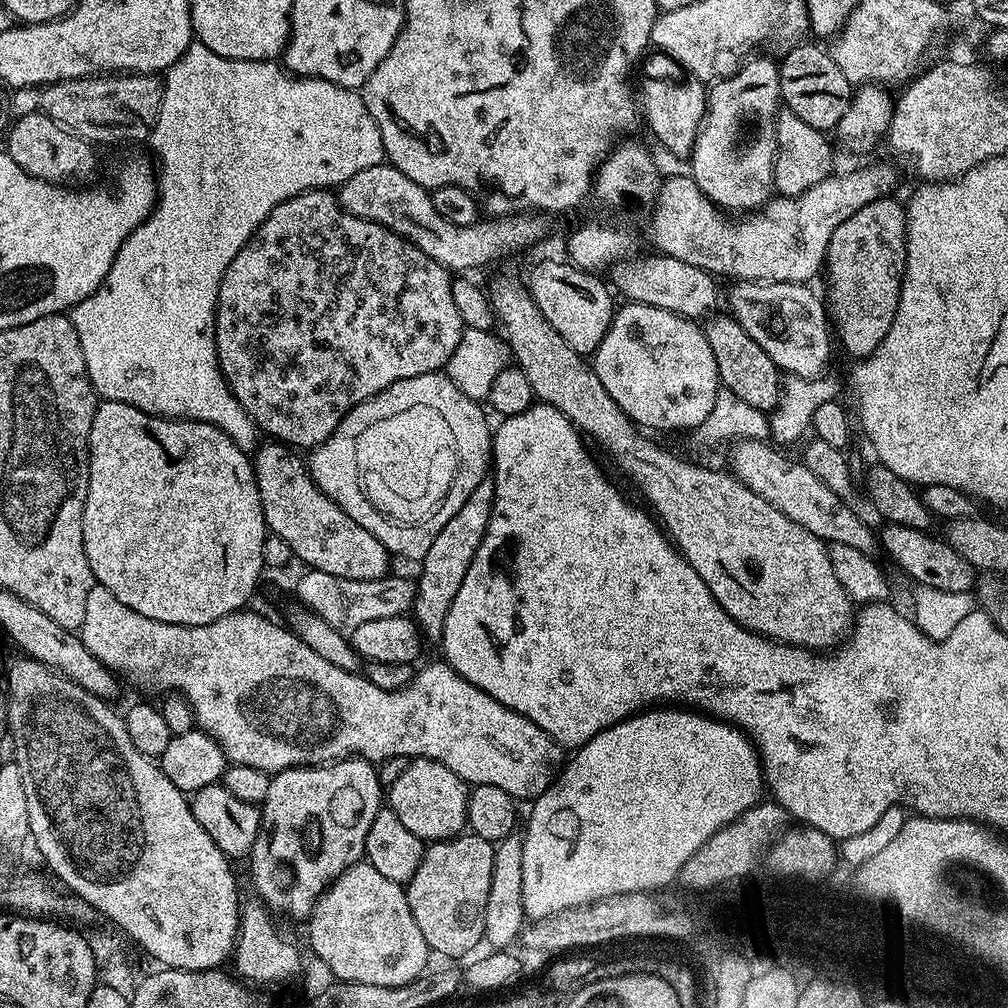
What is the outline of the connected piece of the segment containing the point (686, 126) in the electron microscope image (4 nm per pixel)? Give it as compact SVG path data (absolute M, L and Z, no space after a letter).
M685 75L684 82L671 80L668 76L656 76L644 84L642 96L642 120L648 123L656 140L672 156L691 157L692 147L700 126L704 123L704 112L708 108L708 93L705 81L696 76Z

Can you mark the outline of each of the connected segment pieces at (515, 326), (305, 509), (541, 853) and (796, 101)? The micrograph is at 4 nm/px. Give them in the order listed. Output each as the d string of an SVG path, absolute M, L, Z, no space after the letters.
M500 280L490 288L490 295L499 327L504 327L507 351L510 356L512 351L515 367L520 368L530 381L533 397L539 403L562 410L562 414L566 414L566 418L570 418L585 437L593 436L616 459L617 466L652 503L651 511L658 517L680 555L687 558L694 570L698 570L698 578L710 586L710 594L714 594L730 618L760 636L792 644L795 648L832 650L849 635L854 624L854 602L846 594L842 582L838 582L838 574L834 574L832 554L825 541L798 526L798 522L786 518L782 510L774 510L766 498L758 498L758 494L754 494L754 490L750 490L731 471L703 468L700 465L703 463L693 462L680 454L675 456L670 449L647 440L644 437L647 435L623 412L618 402L606 394L606 386L598 382L595 367L589 361L587 364L584 361L587 359L576 352L574 346L570 346L570 342L566 342L566 338L550 326L550 322L546 322L527 287L524 289L516 280Z
M283 442L268 443L272 444L261 443L255 449L254 471L269 533L282 538L293 557L308 564L304 566L309 569L351 580L377 580L389 575L389 545L374 538L366 526L358 526L345 508L334 503L314 483L299 451Z
M653 706L645 711L628 716L612 728L598 733L590 742L575 749L572 761L563 765L559 776L555 777L542 795L531 801L532 813L528 816L528 829L522 832L522 906L529 921L546 919L567 908L592 906L607 896L630 895L632 892L655 893L655 888L664 888L679 877L682 866L715 832L722 830L742 812L761 803L766 792L764 769L760 766L760 753L752 741L739 728L717 720L699 710L689 710L684 706Z
M801 42L783 53L779 61L780 99L787 111L798 114L806 126L814 126L820 132L827 133L835 129L836 123L846 114L852 102L854 86L838 70L831 51L827 47L819 48L816 44Z

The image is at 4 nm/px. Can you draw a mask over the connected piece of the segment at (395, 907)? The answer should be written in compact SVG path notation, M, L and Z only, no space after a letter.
M361 862L347 868L326 889L314 906L307 924L308 940L312 943L313 954L336 975L333 977L337 981L345 984L401 988L413 984L419 976L425 975L429 967L427 964L430 949L426 938L422 938L422 930L418 930L418 922L414 922L414 914L410 914L407 891L401 885L390 882L390 878L378 874L378 870L374 870L370 863Z

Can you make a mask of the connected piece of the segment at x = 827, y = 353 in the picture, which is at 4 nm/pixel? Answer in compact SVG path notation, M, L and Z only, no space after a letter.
M741 280L733 285L726 292L726 304L728 300L732 307L731 317L741 324L750 338L762 346L781 373L801 380L815 380L827 373L824 371L832 356L832 344L834 348L834 340L830 335L830 316L825 301L821 297L819 300L808 284Z

